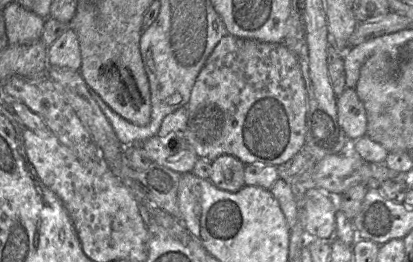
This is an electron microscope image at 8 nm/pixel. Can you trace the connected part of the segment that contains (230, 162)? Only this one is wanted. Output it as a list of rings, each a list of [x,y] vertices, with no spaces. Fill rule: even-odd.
[[[221,155],[211,162],[208,180],[220,190],[236,193],[245,186],[245,166],[232,155]]]

